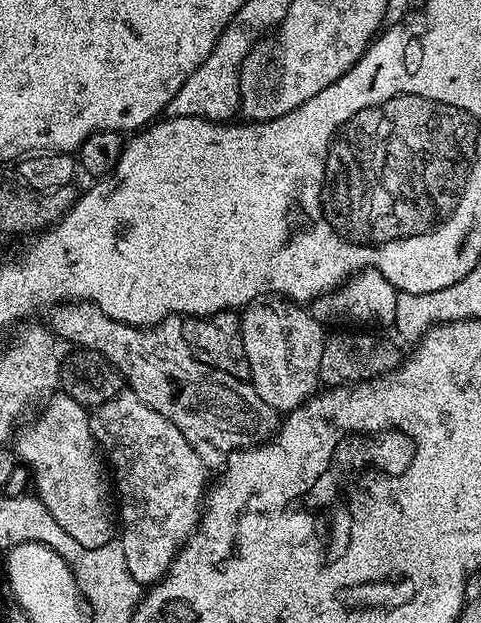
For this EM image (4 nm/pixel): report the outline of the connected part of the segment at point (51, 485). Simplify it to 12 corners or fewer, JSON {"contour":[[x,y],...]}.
{"contour":[[50,395],[16,433],[37,499],[79,546],[114,543],[90,413]]}

